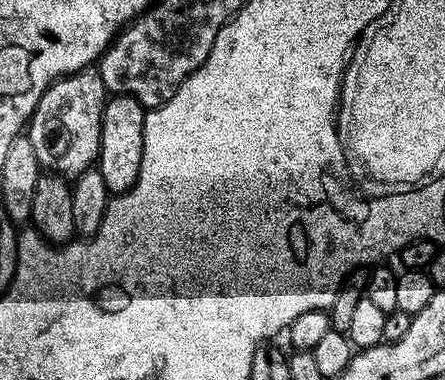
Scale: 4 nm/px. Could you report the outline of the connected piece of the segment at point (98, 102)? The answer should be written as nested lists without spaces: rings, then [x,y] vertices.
[[[96,68],[68,74],[46,88],[26,127],[26,136],[30,144],[34,144],[34,156],[38,156],[41,167],[62,174],[69,180],[75,180],[82,172],[93,169],[100,157],[102,112],[109,97],[100,71]]]

